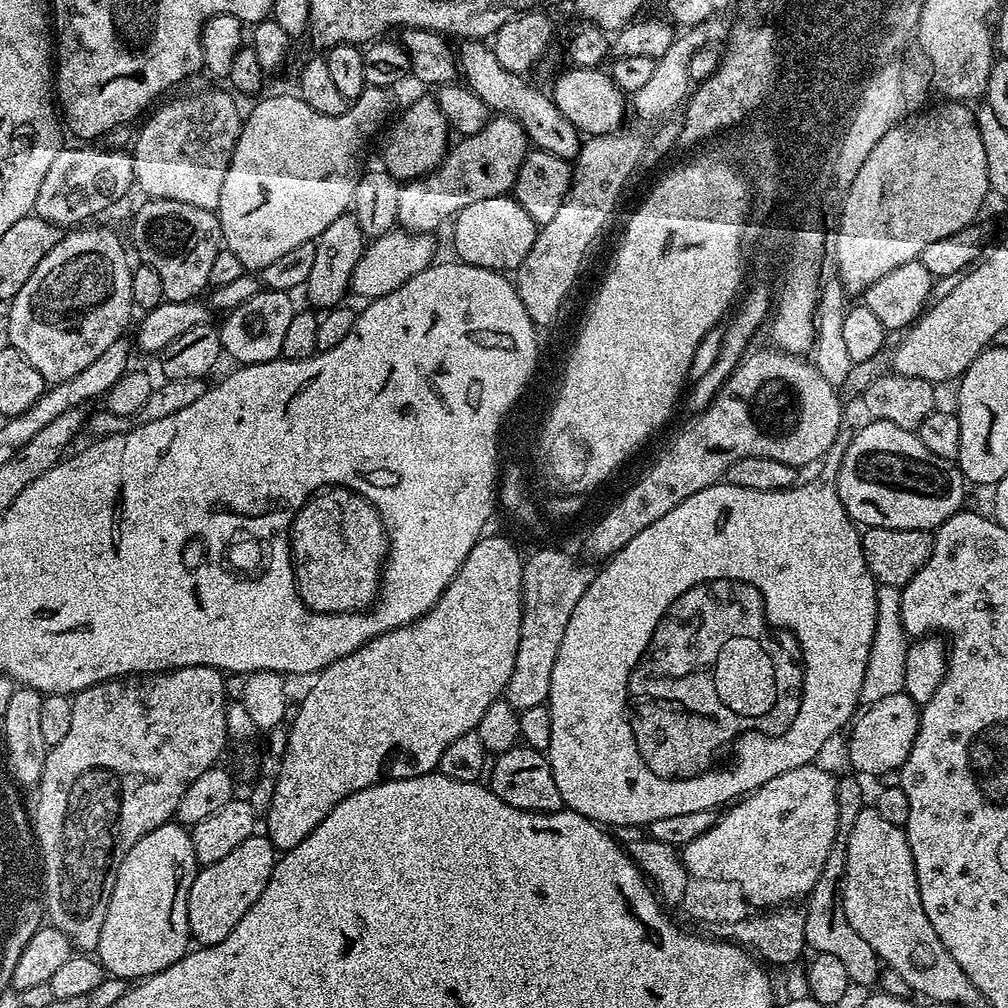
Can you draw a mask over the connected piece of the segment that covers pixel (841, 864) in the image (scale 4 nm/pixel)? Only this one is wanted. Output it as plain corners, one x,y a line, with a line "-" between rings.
841,775
836,781
836,797
838,798
838,830
834,834
834,846
830,846
830,854
826,854
826,866
822,866
822,874
818,882
806,897
806,945
813,953
831,954
839,958
846,966
846,974
850,974
853,985
875,985
880,977
882,965
874,950
859,936
858,930
850,926
846,918
842,899
842,881
846,870
846,854
850,830
854,826
854,818
866,807
864,788
855,775

